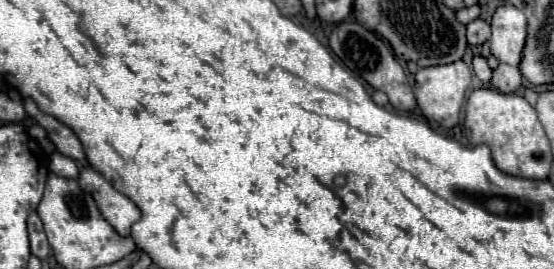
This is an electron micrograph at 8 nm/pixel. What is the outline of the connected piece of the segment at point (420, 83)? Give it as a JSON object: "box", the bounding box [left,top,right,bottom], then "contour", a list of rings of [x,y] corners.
{"box":[416,60,472,128],"contour":[[[462,60],[446,64],[446,66],[418,68],[418,72],[416,72],[416,98],[418,98],[418,106],[420,106],[422,114],[428,120],[438,122],[440,126],[454,128],[458,124],[460,108],[466,98],[466,90],[470,86],[470,82],[472,82],[472,72]]]}

